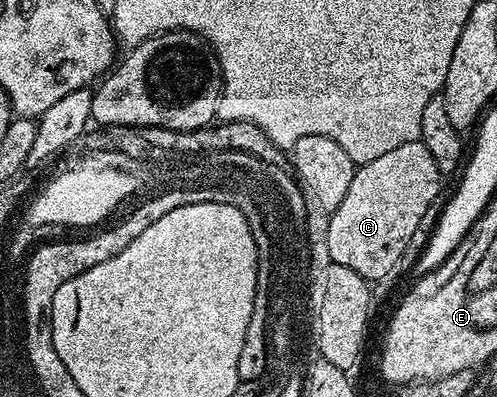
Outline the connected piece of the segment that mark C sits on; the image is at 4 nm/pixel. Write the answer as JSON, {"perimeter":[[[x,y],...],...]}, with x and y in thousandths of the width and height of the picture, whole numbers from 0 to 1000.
{"perimeter":[[[843,355],[801,365],[753,406],[726,411],[688,516],[658,554],[662,637],[680,668],[712,678],[742,708],[773,703],[805,662],[821,610],[885,491],[889,443],[865,375]]]}

